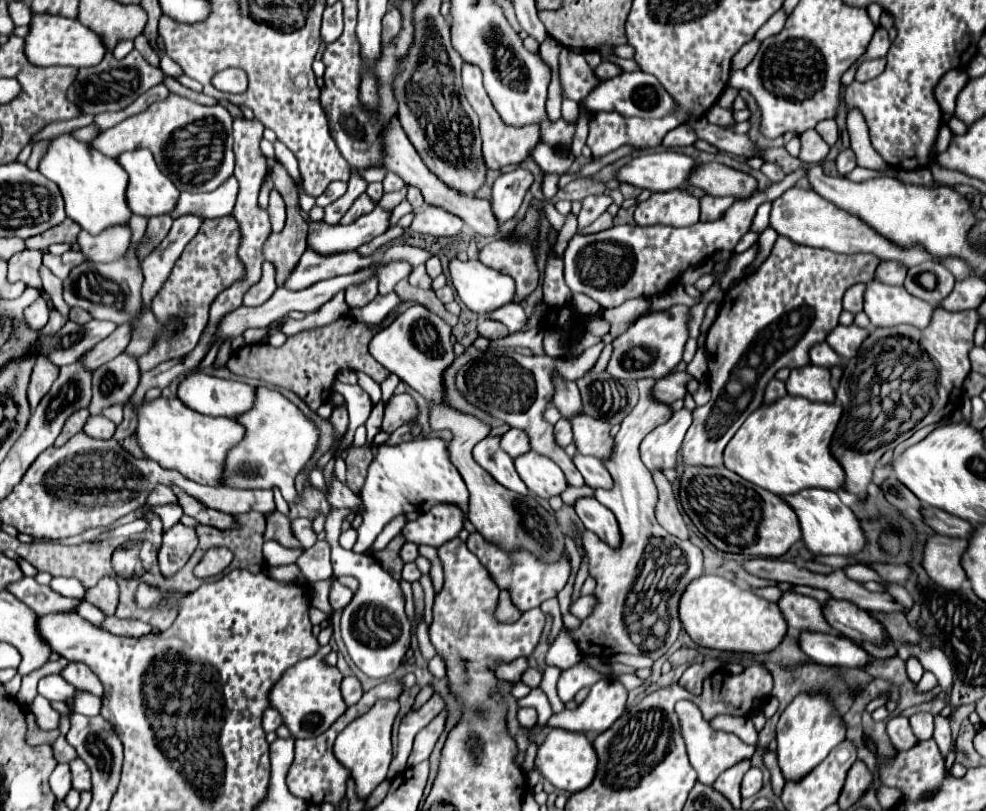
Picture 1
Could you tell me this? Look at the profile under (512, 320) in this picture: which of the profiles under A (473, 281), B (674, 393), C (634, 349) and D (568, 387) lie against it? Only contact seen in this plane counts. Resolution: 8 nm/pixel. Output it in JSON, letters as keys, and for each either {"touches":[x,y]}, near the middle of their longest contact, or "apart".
{"A":{"touches":[498,308]},"B":"apart","C":"apart","D":"apart"}

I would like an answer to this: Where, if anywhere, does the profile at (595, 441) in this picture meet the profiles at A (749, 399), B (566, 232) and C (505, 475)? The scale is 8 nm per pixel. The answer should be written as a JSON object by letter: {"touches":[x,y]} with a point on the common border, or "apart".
{"A":"apart","B":"apart","C":"apart"}

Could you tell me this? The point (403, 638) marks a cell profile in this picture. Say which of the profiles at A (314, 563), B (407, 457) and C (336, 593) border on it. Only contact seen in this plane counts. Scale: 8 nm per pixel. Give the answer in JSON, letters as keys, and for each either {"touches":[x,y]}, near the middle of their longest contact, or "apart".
{"A":{"touches":[329,556]},"B":{"touches":[357,552]},"C":{"touches":[349,600]}}

